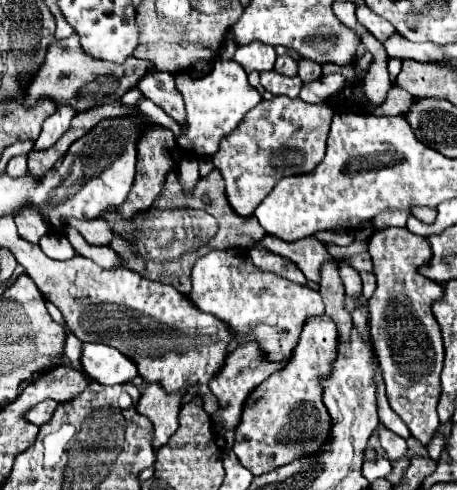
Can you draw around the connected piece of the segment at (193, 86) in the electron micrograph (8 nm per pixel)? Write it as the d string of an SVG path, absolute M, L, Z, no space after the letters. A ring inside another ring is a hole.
M217 60L215 68L199 78L199 80L191 80L187 74L177 74L175 76L177 82L177 90L183 94L185 98L185 108L187 108L187 132L181 134L181 126L177 122L173 122L173 118L169 118L159 106L155 106L151 100L143 98L137 108L139 112L143 112L151 122L157 122L161 126L167 126L173 130L177 144L195 158L211 158L217 148L219 142L225 134L229 134L231 130L235 130L235 126L239 126L239 122L243 120L243 116L261 102L261 94L247 82L247 72L233 60Z

